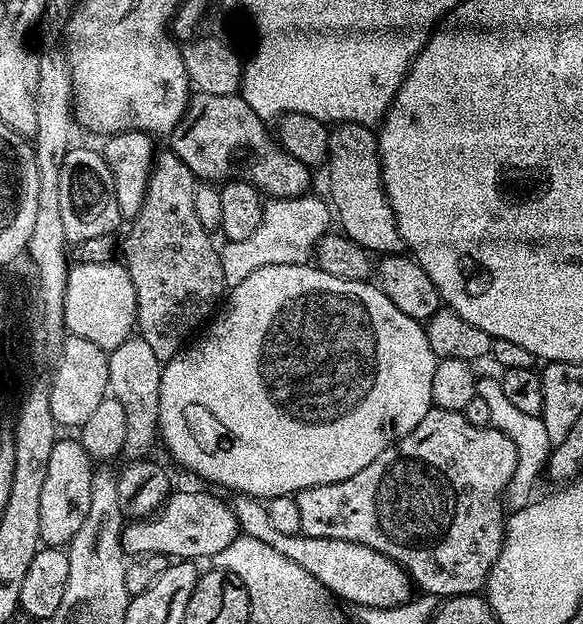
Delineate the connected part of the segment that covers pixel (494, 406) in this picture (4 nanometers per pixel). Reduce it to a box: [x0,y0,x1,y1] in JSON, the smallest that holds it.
[478,382,553,520]

